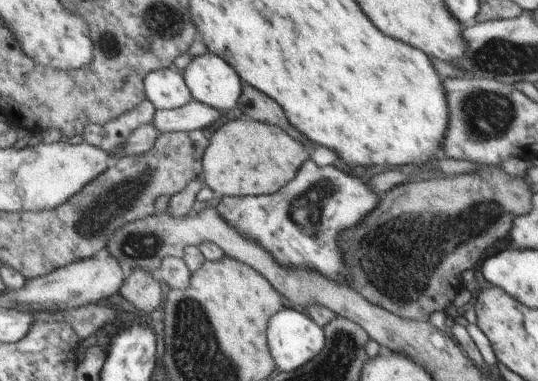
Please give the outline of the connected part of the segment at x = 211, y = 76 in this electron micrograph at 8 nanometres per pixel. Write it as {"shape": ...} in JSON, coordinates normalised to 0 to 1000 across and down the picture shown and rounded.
{"shape":[[[379,139],[374,147],[359,150],[342,181],[338,199],[361,260],[383,270],[416,297],[441,278],[441,268],[452,239],[454,215],[435,178],[398,139]]]}

